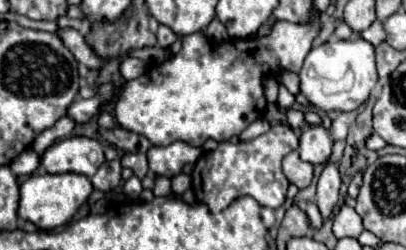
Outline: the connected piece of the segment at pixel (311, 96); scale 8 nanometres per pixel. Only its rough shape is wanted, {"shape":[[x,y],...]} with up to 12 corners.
{"shape":[[363,37],[313,47],[301,93],[325,113],[355,111],[377,83]]}

